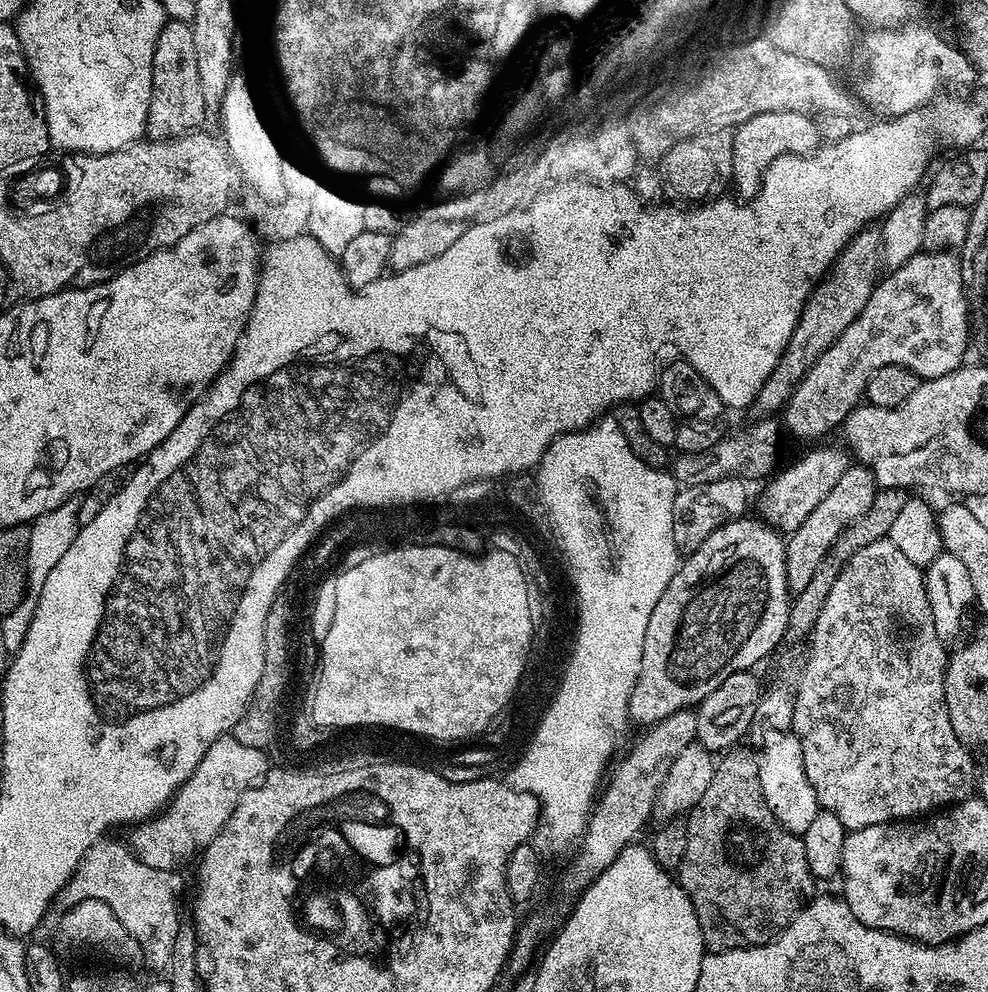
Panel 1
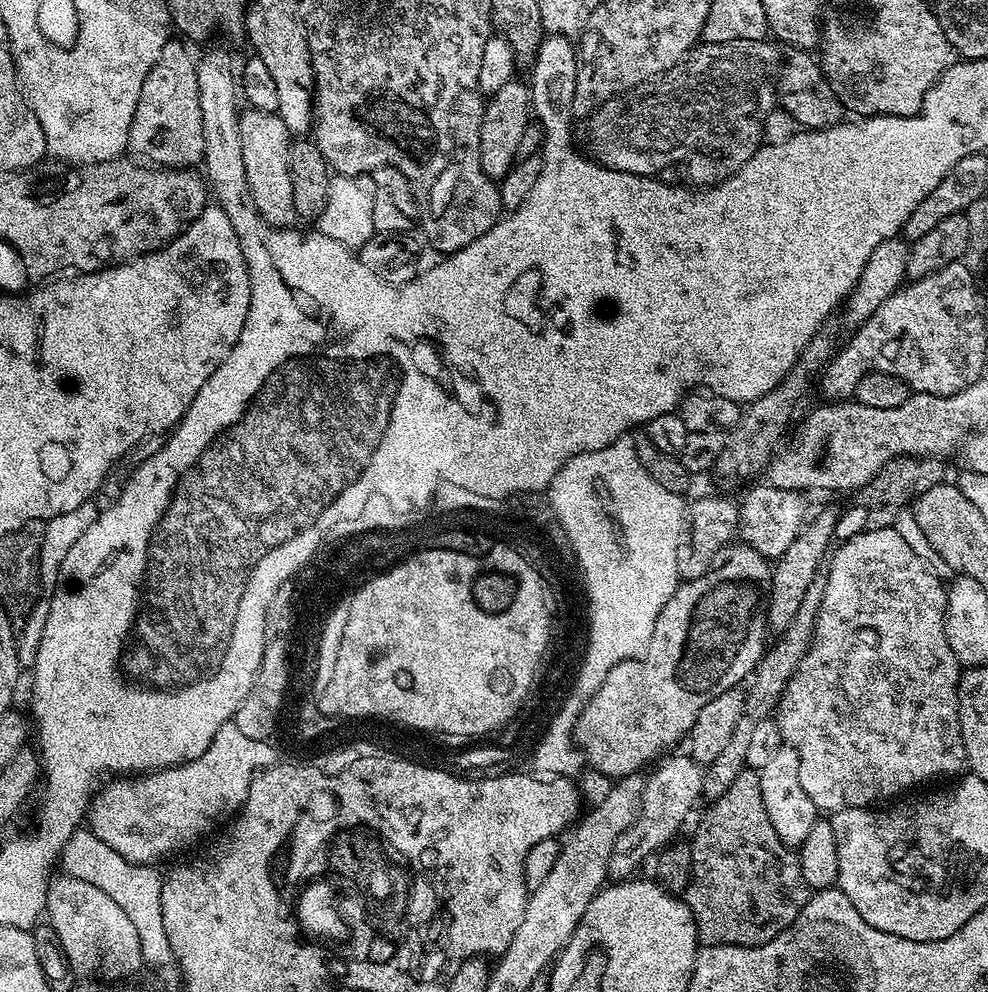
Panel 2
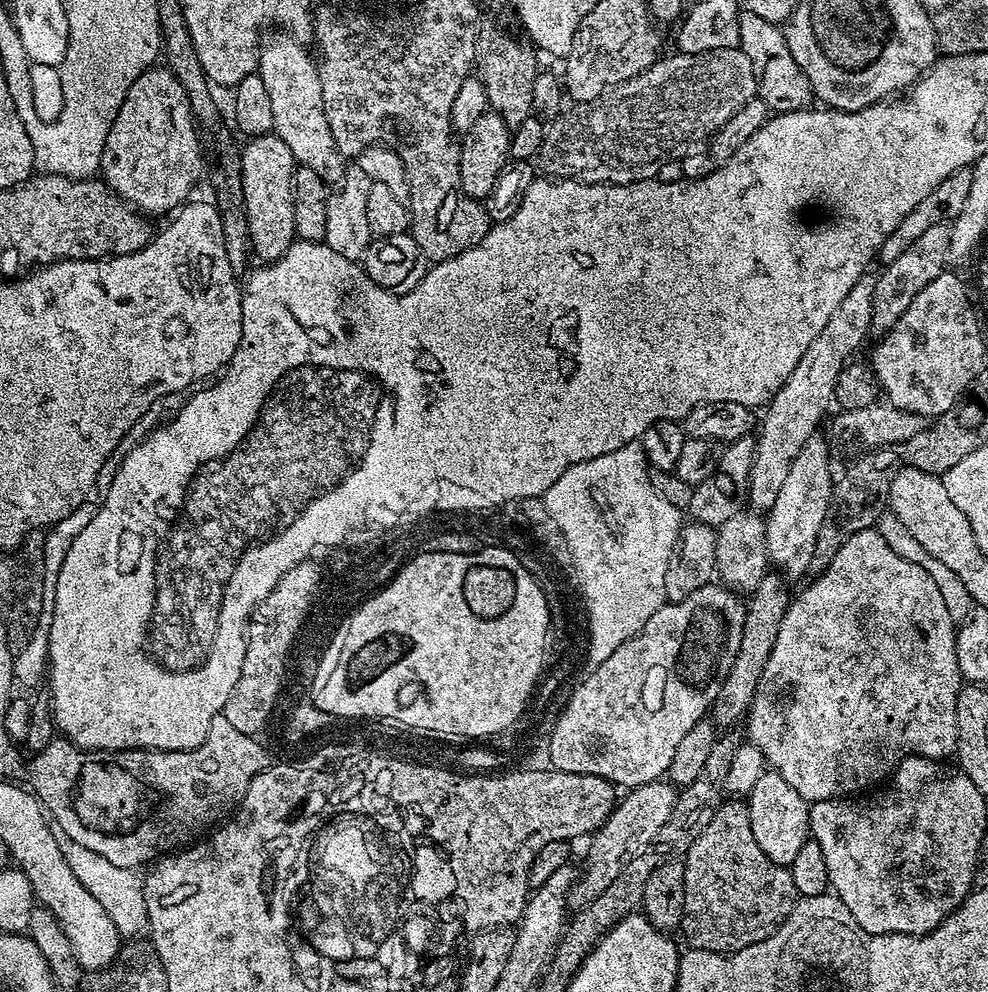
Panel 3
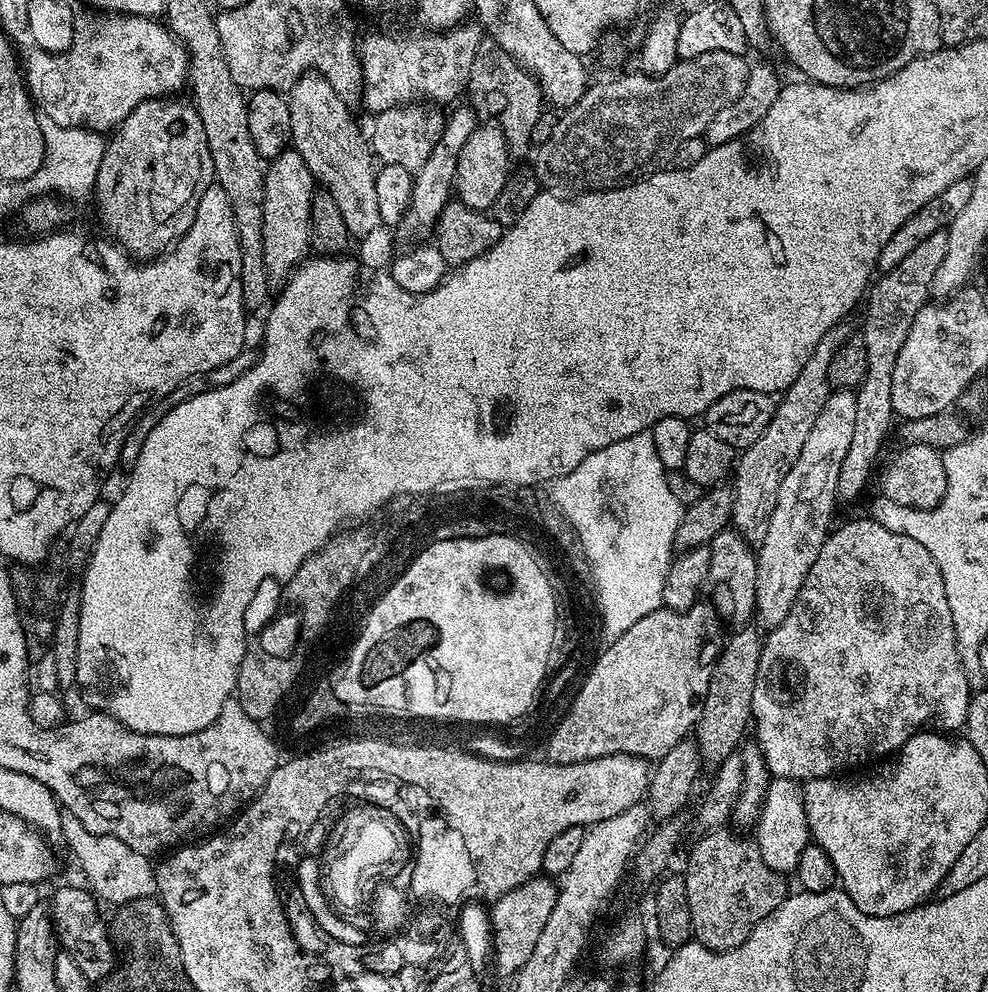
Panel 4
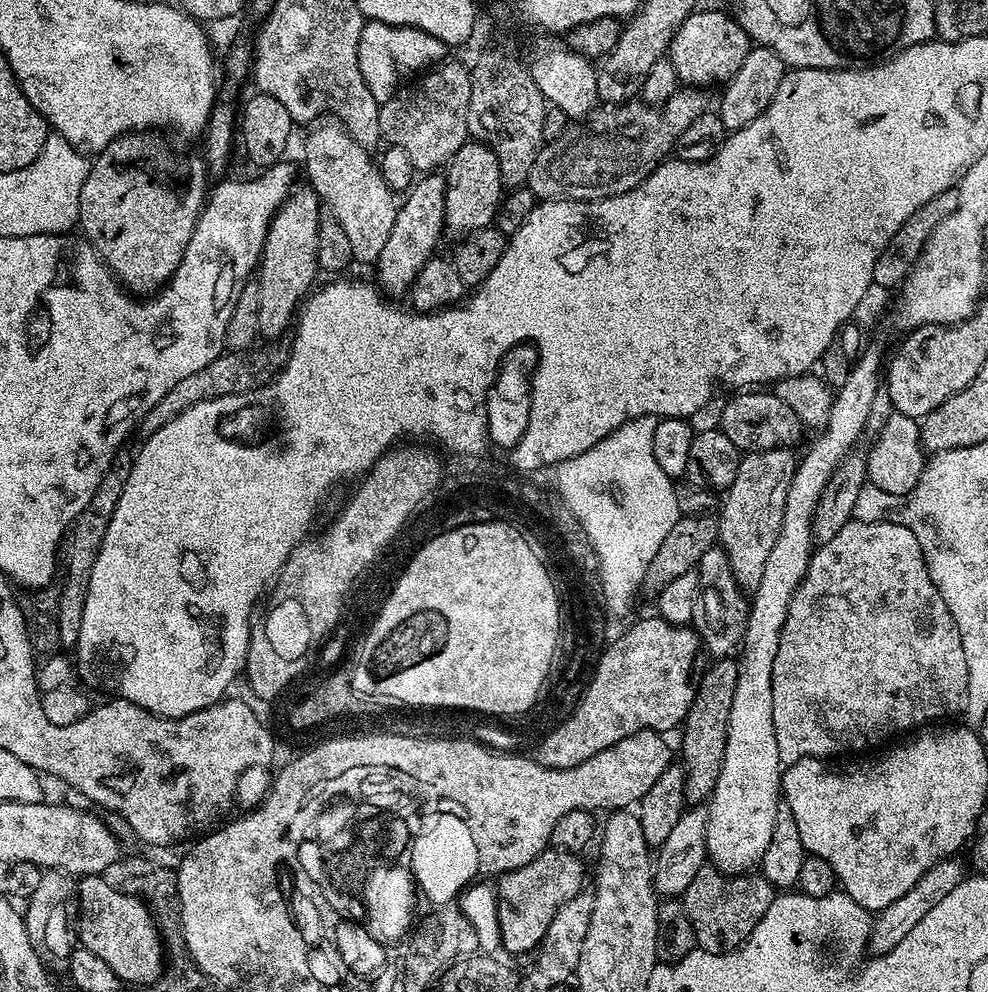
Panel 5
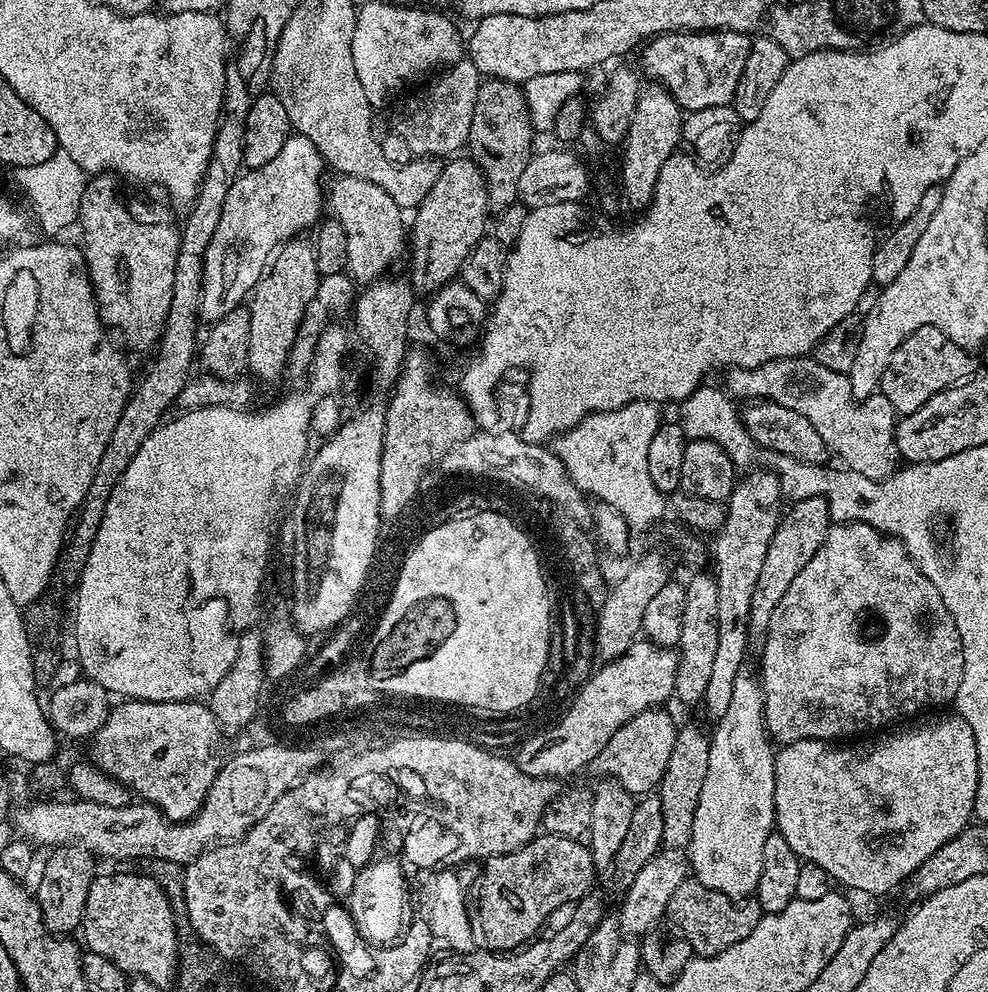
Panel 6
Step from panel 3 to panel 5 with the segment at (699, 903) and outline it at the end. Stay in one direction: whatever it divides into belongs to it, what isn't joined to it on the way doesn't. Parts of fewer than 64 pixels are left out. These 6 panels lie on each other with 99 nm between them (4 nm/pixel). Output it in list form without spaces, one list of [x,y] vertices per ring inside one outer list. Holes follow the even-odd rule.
[[[706,866],[702,870],[698,870],[698,874],[694,874],[694,882],[690,882],[690,886],[684,892],[682,903],[684,905],[684,909],[686,910],[686,914],[688,915],[688,920],[694,926],[694,934],[696,935],[697,945],[704,948],[708,952],[728,952],[734,950],[741,943],[743,943],[743,941],[747,939],[754,928],[758,926],[758,922],[763,920],[766,910],[770,910],[770,902],[772,901],[773,895],[774,889],[771,882],[769,882],[762,874],[725,874],[715,866]]]

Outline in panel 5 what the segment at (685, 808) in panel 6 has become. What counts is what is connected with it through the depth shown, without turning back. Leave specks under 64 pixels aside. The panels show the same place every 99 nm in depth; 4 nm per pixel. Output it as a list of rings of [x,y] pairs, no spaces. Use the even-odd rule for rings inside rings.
[[[716,658],[711,661],[712,665],[704,672],[704,677],[699,677],[698,683],[694,688],[694,695],[692,697],[692,704],[688,708],[688,717],[685,718],[682,725],[682,733],[684,732],[684,737],[680,740],[680,752],[684,755],[684,760],[682,759],[682,767],[684,769],[684,799],[689,805],[700,806],[705,803],[711,797],[714,786],[718,782],[718,774],[722,770],[722,758],[726,754],[726,726],[730,722],[730,706],[734,706],[734,686],[738,686],[738,663],[732,658]]]

